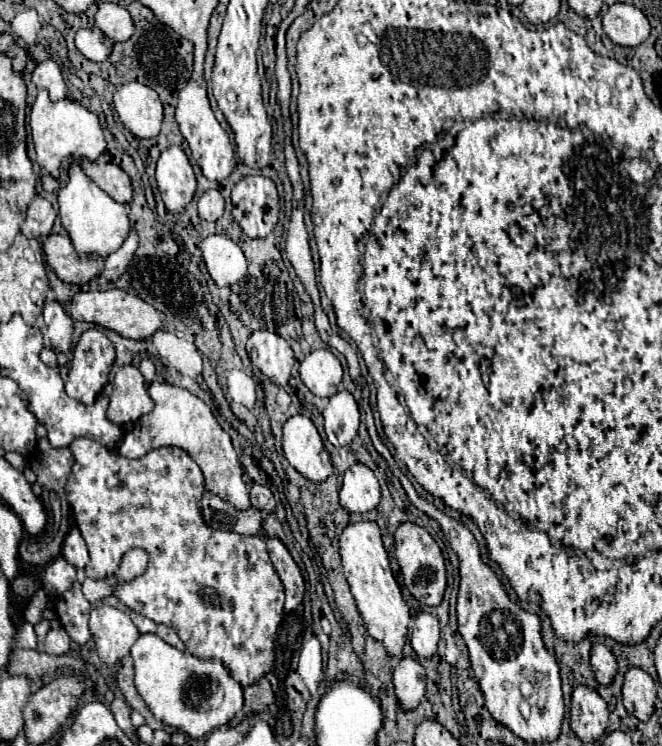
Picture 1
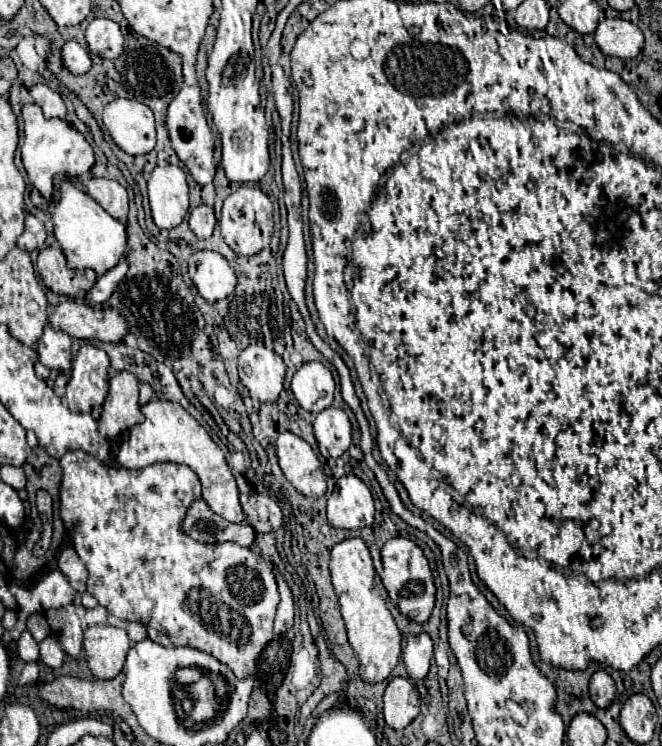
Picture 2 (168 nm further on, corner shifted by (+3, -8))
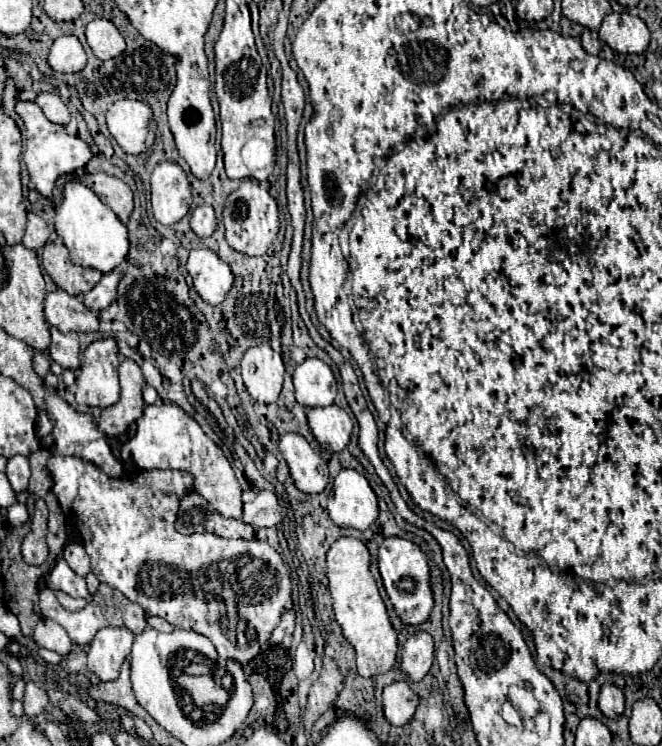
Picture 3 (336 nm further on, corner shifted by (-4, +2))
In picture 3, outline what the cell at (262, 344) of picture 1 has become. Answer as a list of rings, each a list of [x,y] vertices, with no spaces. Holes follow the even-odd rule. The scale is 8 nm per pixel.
[[[269,344],[249,348],[241,360],[241,376],[247,392],[259,404],[275,402],[285,376],[281,354],[273,352]]]

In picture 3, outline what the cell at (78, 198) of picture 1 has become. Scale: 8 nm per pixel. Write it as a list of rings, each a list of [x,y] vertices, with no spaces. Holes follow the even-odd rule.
[[[67,182],[63,192],[63,204],[55,216],[55,230],[63,238],[63,244],[69,250],[69,258],[75,266],[93,268],[101,274],[115,270],[127,256],[129,238],[125,224],[113,214],[109,206],[105,206],[95,192],[91,192],[81,182]]]

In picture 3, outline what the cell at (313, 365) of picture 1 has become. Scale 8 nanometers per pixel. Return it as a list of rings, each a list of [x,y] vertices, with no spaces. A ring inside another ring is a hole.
[[[307,358],[295,368],[293,386],[295,398],[303,408],[331,406],[337,392],[331,368],[319,358]]]

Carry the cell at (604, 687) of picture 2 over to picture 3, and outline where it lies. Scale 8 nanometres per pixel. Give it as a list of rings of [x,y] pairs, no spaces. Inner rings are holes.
[[[605,684],[601,688],[601,694],[599,694],[599,710],[603,712],[603,716],[613,718],[613,720],[623,716],[623,712],[625,712],[623,690],[613,686],[613,684]]]

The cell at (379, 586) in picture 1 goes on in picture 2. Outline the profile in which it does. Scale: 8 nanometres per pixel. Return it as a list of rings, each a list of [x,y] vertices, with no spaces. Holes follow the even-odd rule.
[[[346,538],[332,548],[330,556],[332,584],[338,594],[342,618],[346,622],[348,640],[360,660],[360,676],[364,682],[380,682],[390,676],[402,654],[402,634],[394,622],[392,612],[382,598],[382,590],[376,584],[376,570],[368,544],[362,538]]]

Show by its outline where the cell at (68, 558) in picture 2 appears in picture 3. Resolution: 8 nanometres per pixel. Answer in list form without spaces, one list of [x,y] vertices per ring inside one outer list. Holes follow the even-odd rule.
[[[71,542],[65,546],[63,550],[63,558],[65,562],[79,574],[79,576],[85,576],[89,570],[91,570],[91,564],[89,564],[89,556],[85,552],[85,548],[77,542]]]

